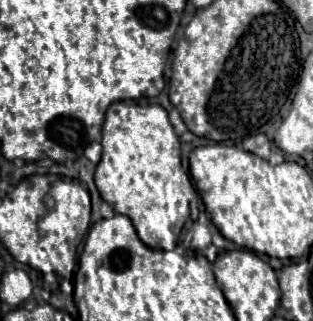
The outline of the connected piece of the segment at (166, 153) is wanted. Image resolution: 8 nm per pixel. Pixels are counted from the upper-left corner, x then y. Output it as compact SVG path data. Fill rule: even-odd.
M133 100L112 103L106 111L101 145L102 156L94 172L94 181L102 199L110 203L114 211L132 219L142 243L152 249L174 249L182 225L190 215L190 199L197 192L189 173L182 167L180 139L174 133L164 107L157 104L140 105Z

